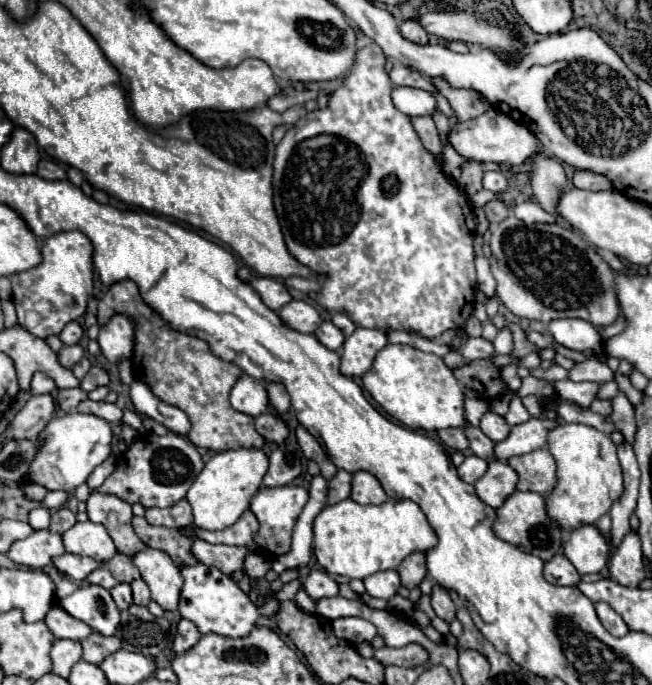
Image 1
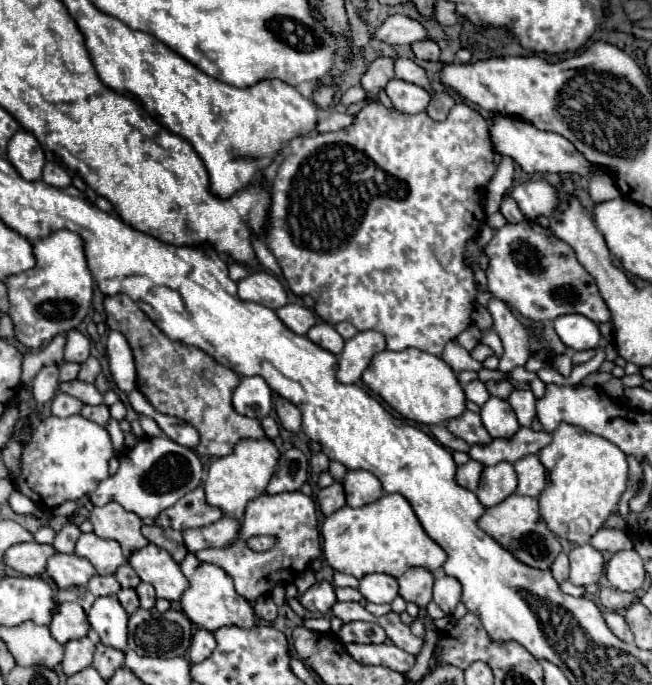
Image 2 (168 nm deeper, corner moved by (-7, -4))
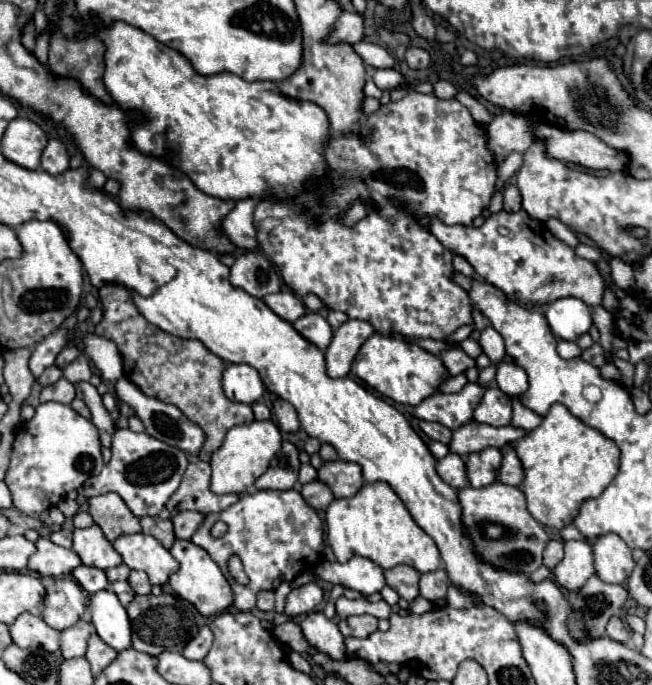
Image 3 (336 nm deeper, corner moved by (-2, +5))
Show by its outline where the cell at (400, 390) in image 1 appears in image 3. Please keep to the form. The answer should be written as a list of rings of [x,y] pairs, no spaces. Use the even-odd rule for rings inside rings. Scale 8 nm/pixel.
[[[373,333],[363,343],[351,365],[351,371],[381,395],[413,407],[435,395],[439,385],[447,379],[447,369],[437,355],[421,349],[417,343],[409,343],[395,337],[383,337],[379,333]]]

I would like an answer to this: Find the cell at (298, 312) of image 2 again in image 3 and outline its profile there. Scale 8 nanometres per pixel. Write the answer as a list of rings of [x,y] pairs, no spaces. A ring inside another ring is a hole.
[[[281,291],[281,293],[267,295],[267,297],[263,297],[263,301],[273,313],[277,313],[281,319],[285,319],[289,323],[295,323],[307,311],[301,297],[297,297],[291,291]]]

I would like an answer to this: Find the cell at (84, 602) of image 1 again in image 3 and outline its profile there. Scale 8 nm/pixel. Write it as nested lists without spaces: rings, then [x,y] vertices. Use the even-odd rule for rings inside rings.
[[[109,589],[91,595],[91,623],[97,629],[97,635],[115,651],[131,647],[131,623],[125,607],[119,603],[115,593]]]

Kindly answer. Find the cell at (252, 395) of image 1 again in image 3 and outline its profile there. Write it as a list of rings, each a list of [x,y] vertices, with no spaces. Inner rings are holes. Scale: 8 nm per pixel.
[[[227,365],[223,373],[223,391],[231,401],[253,405],[263,397],[265,385],[251,365]]]

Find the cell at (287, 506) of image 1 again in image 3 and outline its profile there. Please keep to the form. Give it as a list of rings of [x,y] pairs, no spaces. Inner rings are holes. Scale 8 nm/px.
[[[297,489],[255,491],[241,495],[239,501],[227,507],[223,513],[209,513],[191,541],[197,547],[205,549],[229,579],[235,593],[233,607],[239,611],[251,611],[257,605],[259,591],[275,591],[281,581],[293,581],[299,573],[311,571],[311,567],[321,561],[323,521],[317,511],[307,505]],[[217,521],[225,521],[229,527],[223,537],[211,535],[211,527]],[[233,555],[237,555],[245,567],[245,573],[249,577],[247,585],[237,583],[227,569],[227,561]]]

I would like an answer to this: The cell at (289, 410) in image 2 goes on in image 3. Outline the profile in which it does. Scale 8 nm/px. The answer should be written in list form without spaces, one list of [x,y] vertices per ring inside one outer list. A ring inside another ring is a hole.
[[[277,399],[273,403],[273,411],[277,415],[279,427],[287,433],[295,433],[299,429],[299,419],[297,419],[297,411],[291,403],[287,403],[285,399]]]

